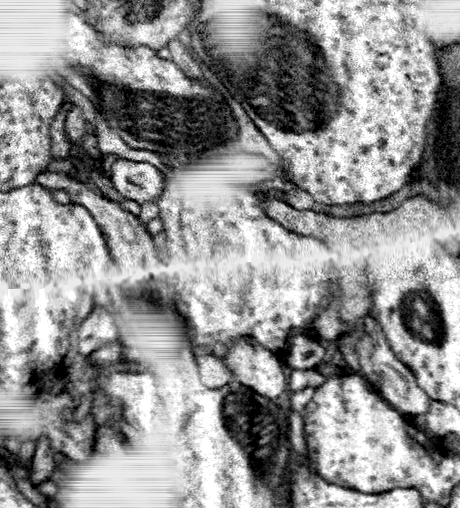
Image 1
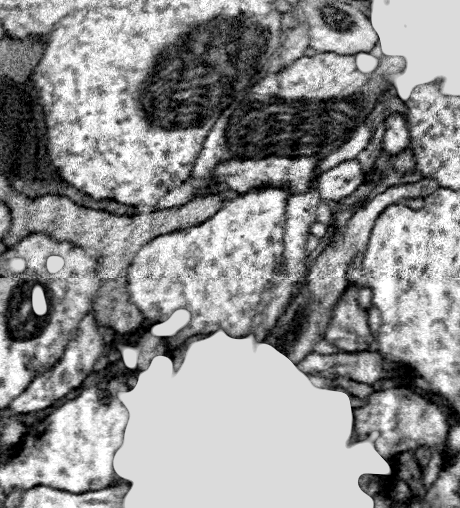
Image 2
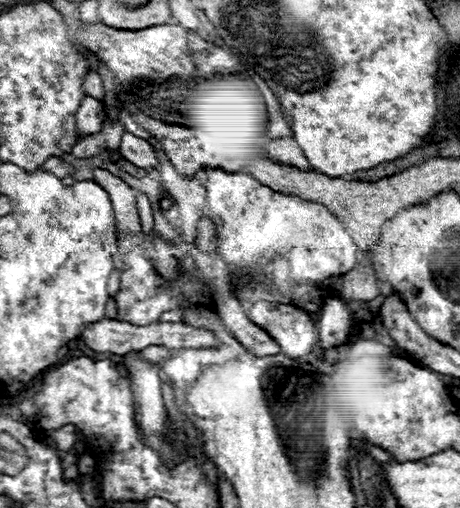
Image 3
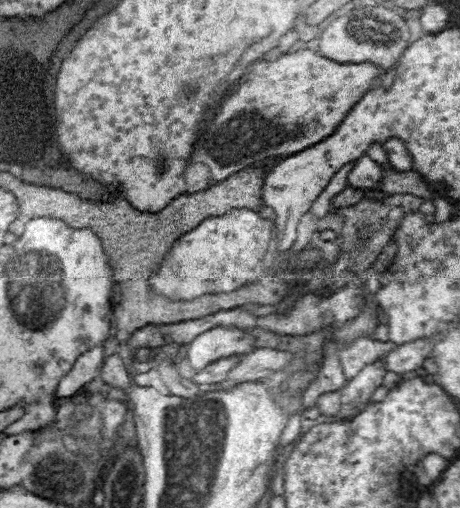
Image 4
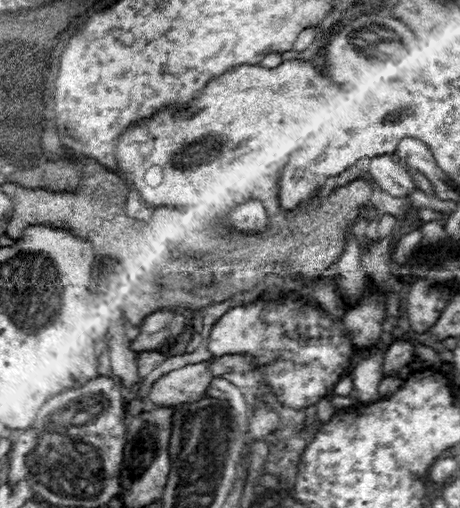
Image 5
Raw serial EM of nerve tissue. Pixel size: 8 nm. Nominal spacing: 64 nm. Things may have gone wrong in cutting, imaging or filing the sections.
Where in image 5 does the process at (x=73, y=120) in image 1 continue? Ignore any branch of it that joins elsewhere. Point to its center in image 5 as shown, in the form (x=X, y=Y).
(x=417, y=155)

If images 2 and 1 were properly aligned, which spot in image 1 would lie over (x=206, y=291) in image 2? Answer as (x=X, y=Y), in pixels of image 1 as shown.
(x=242, y=290)

